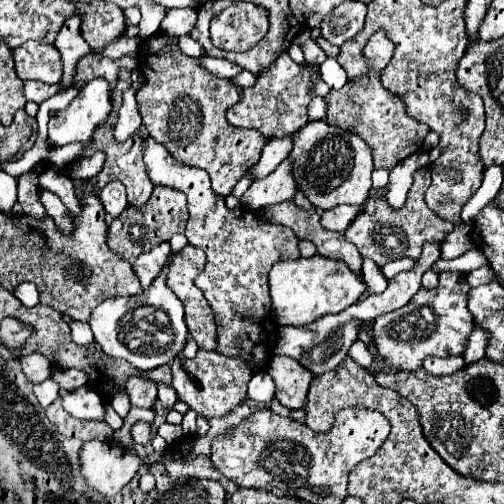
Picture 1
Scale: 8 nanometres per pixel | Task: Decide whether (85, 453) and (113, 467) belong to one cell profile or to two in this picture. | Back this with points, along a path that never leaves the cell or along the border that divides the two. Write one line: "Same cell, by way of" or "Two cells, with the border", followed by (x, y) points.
Same cell, by way of (99, 457)

